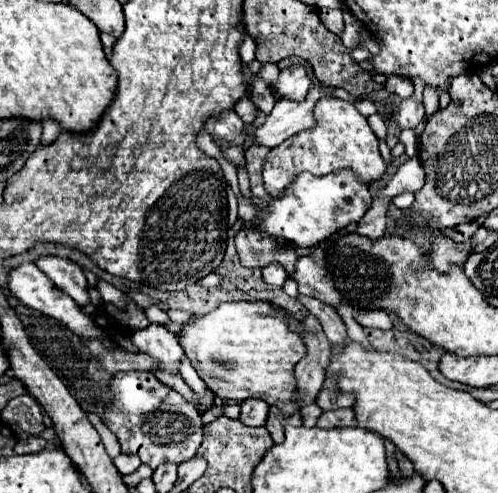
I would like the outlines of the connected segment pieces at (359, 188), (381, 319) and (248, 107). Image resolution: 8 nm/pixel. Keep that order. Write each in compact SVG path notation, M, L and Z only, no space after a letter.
M345 169L341 173L329 173L325 177L315 177L311 173L301 173L285 191L283 199L271 199L267 211L257 211L253 203L239 199L239 219L243 223L261 219L259 231L267 235L283 235L293 241L297 247L313 247L329 239L339 229L345 229L351 223L357 223L363 213L371 207L369 187L355 177L353 171Z
M371 311L371 313L359 313L355 317L355 321L363 327L375 327L375 329L391 329L391 321L389 315L383 311Z
M243 97L237 105L235 105L235 113L243 119L243 123L245 125L249 125L249 123L253 123L255 121L255 117L257 117L257 105L249 99L249 97Z

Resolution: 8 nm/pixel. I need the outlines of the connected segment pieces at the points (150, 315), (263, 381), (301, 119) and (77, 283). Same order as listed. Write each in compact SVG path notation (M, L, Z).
M156 304L146 309L145 315L151 323L165 324L170 320L167 313L161 310Z
M271 301L221 303L215 311L197 319L197 323L183 327L179 331L179 343L205 385L221 399L245 401L249 397L255 397L267 401L269 405L275 405L275 401L297 401L297 379L293 375L293 369L307 355L307 347L303 339L289 329L287 311L275 307Z
M313 85L309 95L303 101L283 99L275 103L267 121L259 129L255 129L255 143L265 145L265 147L275 147L301 131L313 129L315 127L313 109L319 97L333 97L333 93L325 89L323 85L319 87Z
M39 257L37 267L55 283L61 291L71 295L79 307L91 303L89 299L89 285L85 273L71 261L61 257Z

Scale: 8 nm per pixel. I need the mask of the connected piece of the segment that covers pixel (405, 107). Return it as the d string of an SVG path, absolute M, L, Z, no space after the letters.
M413 99L401 101L397 111L397 123L401 129L415 129L423 117L425 117L423 103L415 103Z

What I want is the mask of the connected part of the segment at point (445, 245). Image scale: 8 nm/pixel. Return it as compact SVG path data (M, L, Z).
M433 235L431 251L427 253L431 267L439 273L449 273L451 265L465 265L469 255L471 255L471 241L455 243L451 237L445 235Z

